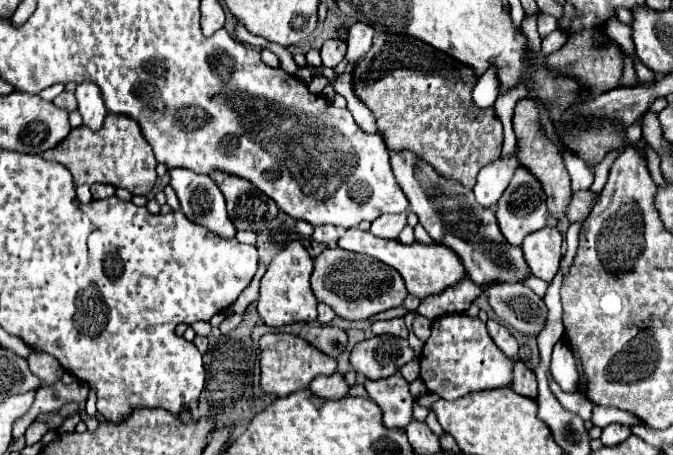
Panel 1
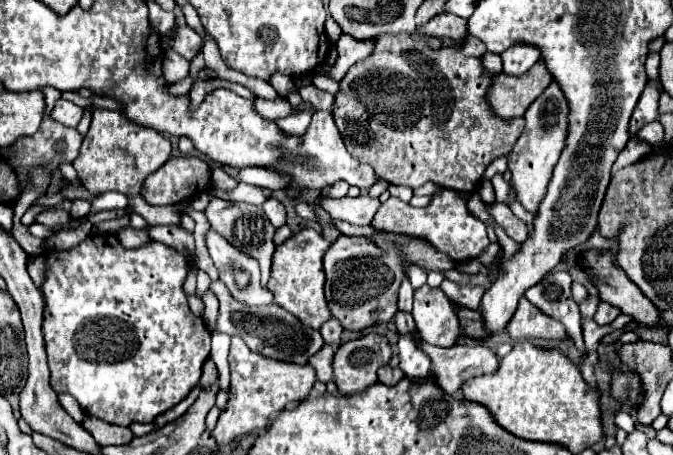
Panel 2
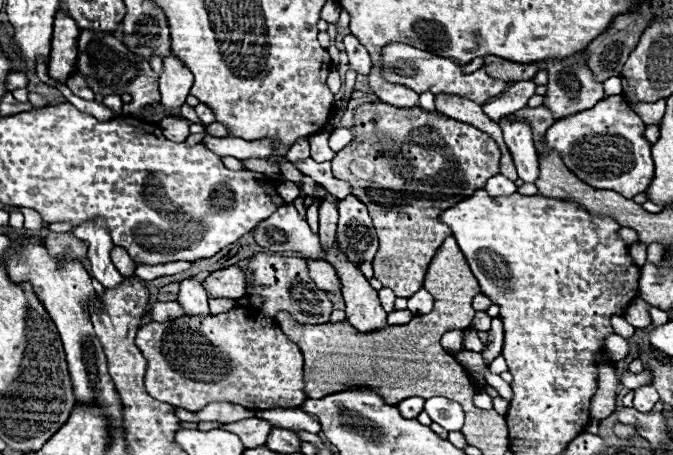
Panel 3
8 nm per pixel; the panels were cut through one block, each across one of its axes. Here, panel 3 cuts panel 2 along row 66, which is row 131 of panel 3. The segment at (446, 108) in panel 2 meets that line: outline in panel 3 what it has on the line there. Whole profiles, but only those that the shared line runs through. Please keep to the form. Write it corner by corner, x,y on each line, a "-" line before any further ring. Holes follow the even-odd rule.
370,102
354,108
354,126
350,128
354,140
336,152
332,164
334,178
346,180
352,186
352,194
368,206
374,220
374,228
380,238
380,248
372,260
374,278
394,290
400,298
410,298
422,288
428,264
432,262
436,250
452,234
448,226
440,224
440,214
472,192
484,188
486,180
496,176
500,170
500,148
494,138
470,124
458,122
438,112
426,112
420,106
396,108
386,102

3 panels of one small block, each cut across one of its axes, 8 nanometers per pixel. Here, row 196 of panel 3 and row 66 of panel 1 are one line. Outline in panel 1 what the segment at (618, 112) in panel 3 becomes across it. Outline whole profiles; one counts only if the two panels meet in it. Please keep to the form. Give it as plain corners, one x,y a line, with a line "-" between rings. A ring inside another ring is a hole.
624,56
624,76
622,76
622,86
636,86
638,84
638,76
634,72
634,64
632,64
632,58

